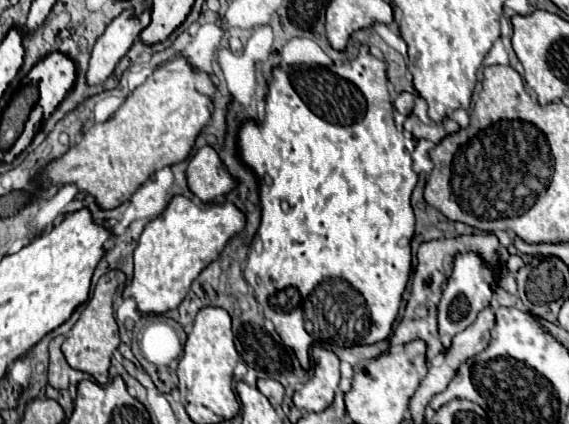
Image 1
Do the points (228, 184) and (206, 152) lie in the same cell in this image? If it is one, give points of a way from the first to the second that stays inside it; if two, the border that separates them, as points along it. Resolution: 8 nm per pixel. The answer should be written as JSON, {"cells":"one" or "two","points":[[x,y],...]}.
{"cells":"one","points":[[226,184],[205,167]]}

